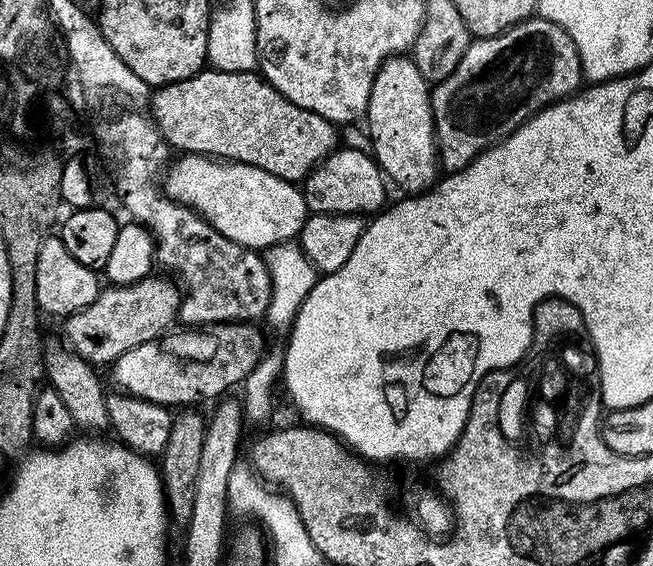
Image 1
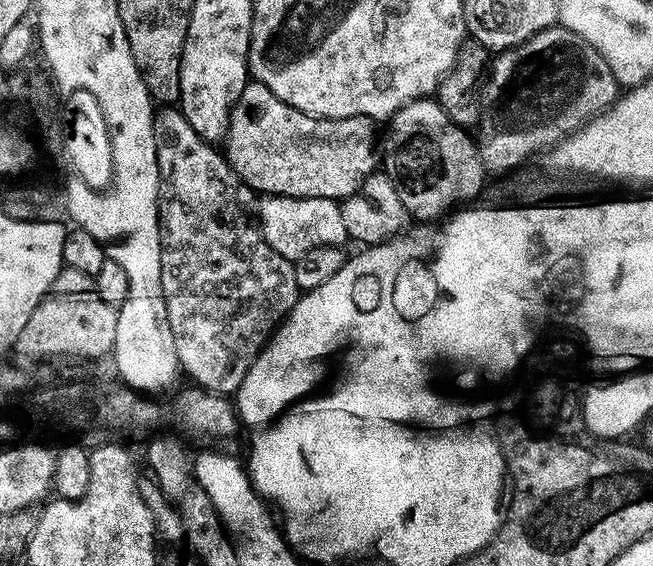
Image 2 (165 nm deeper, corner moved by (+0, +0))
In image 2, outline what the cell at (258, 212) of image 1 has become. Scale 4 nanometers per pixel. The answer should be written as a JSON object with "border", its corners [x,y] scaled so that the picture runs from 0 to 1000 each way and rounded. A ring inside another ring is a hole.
{"border":[[[404,346],[395,360],[398,410],[440,459],[455,459],[469,442],[487,435],[521,435],[533,424],[524,394],[521,360],[505,350],[456,350],[455,346]]]}

